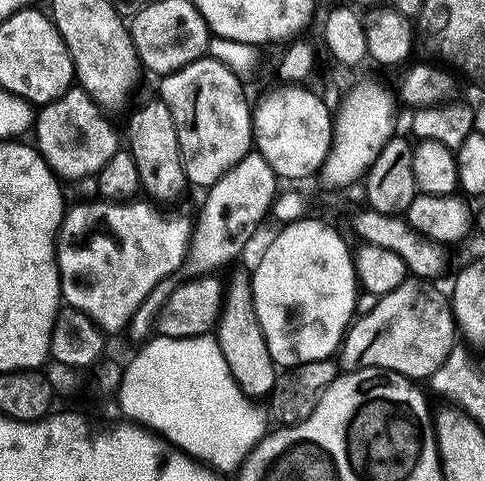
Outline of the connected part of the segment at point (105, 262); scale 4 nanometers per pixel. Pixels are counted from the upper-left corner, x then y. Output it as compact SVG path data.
M93 199L87 205L74 205L65 210L62 225L58 228L58 252L56 254L58 258L58 278L62 284L62 299L63 302L71 309L79 309L84 315L88 315L88 319L92 319L98 328L102 330L103 334L111 335L110 333L118 333L127 328L131 319L133 318L134 312L137 308L144 303L145 297L152 287L156 286L156 283L160 282L162 277L173 277L181 270L187 252L190 248L190 231L191 226L186 225L182 221L177 221L176 218L166 218L158 208L155 207L149 200L142 201L143 199L136 199L127 203L115 203L113 201L104 201L101 199Z

